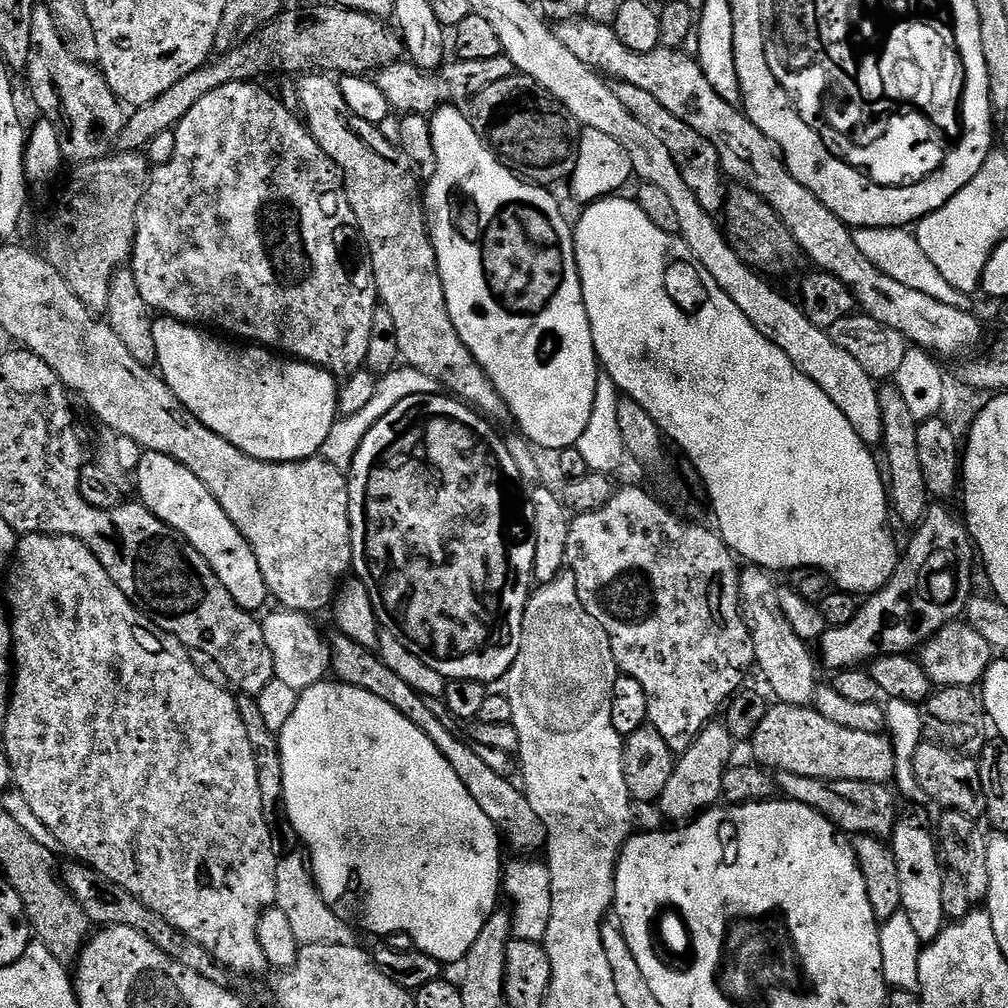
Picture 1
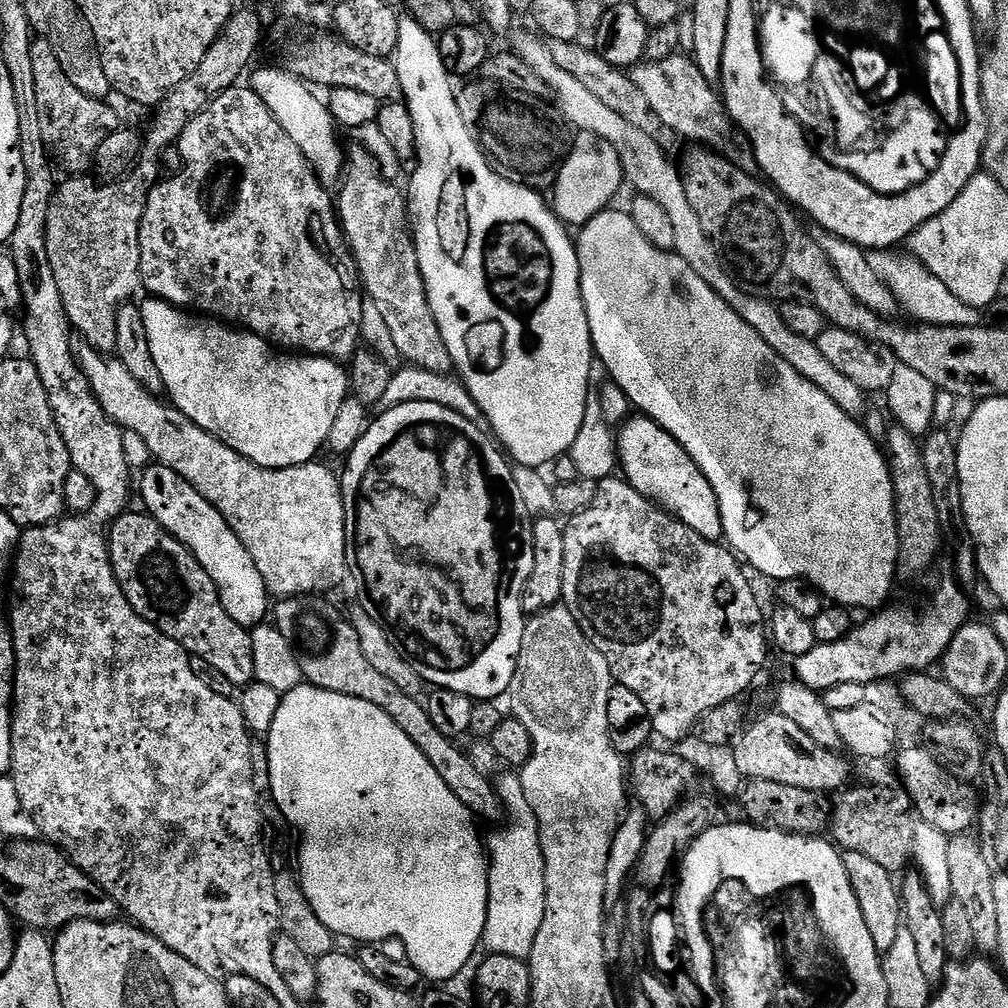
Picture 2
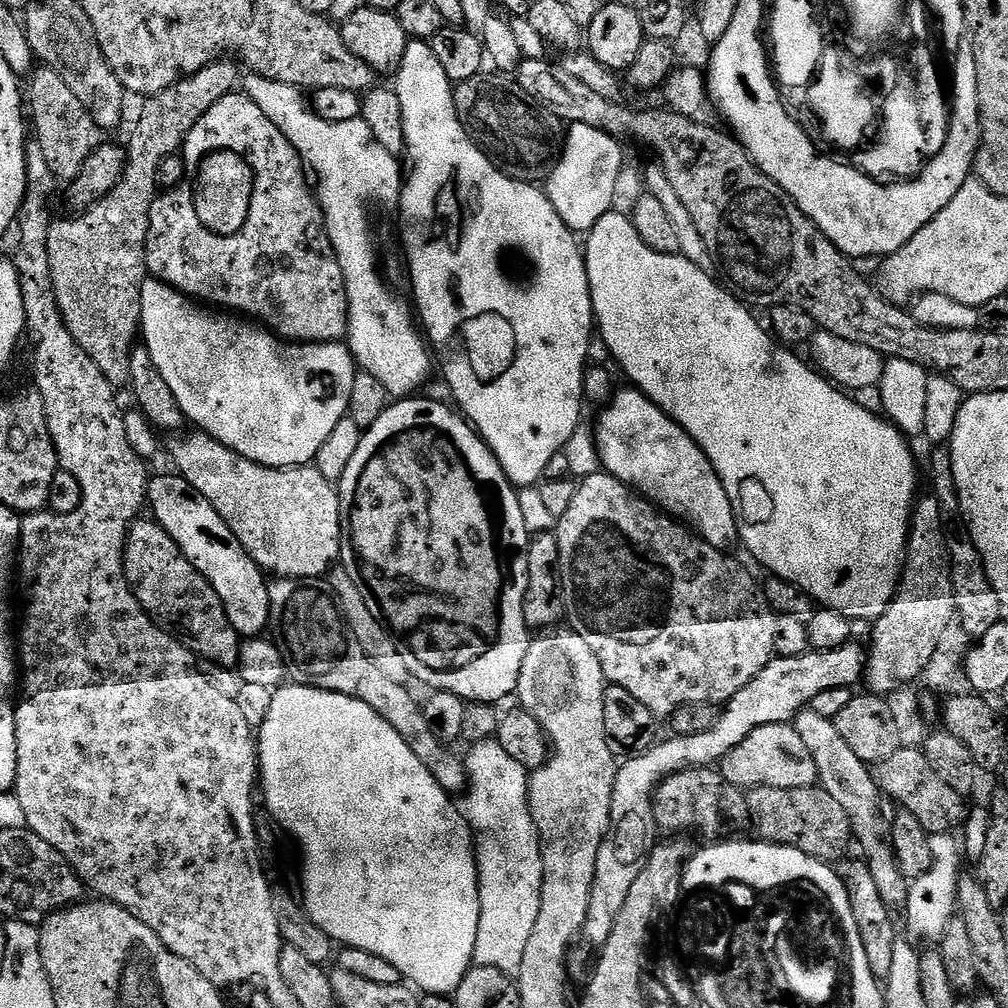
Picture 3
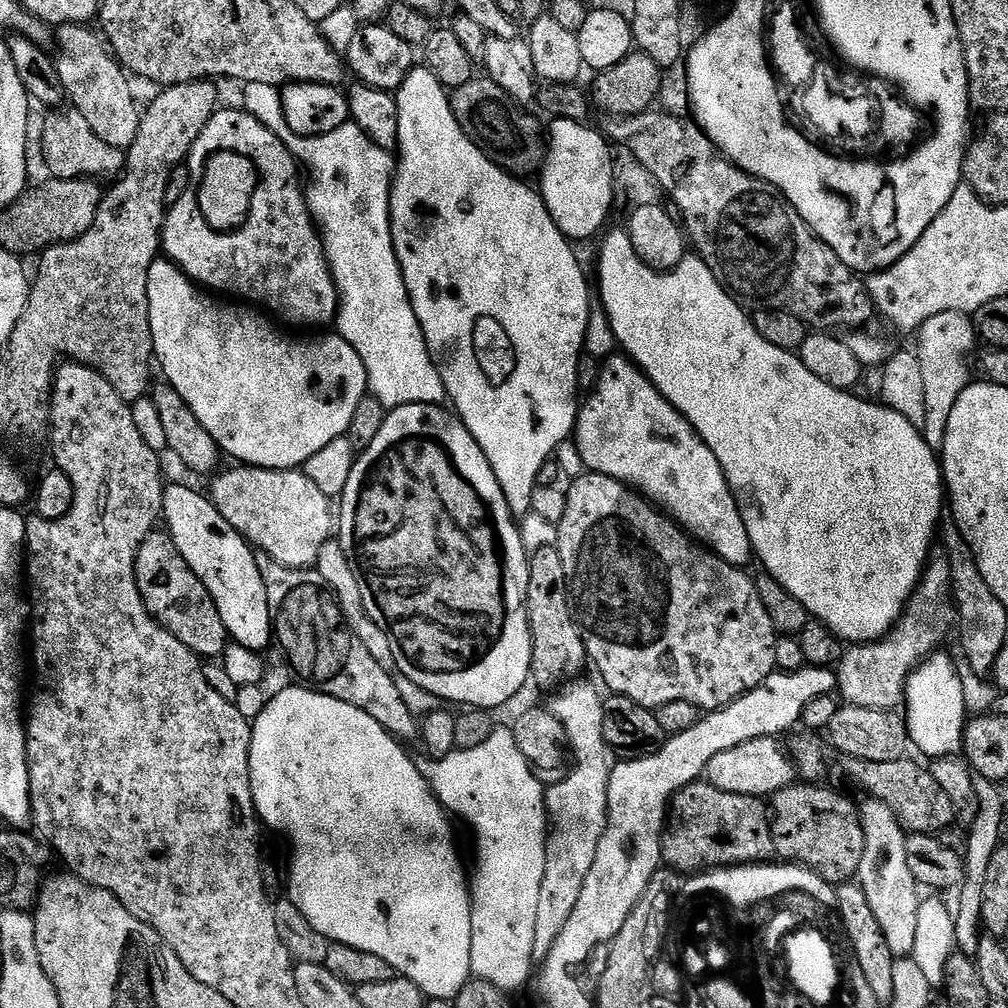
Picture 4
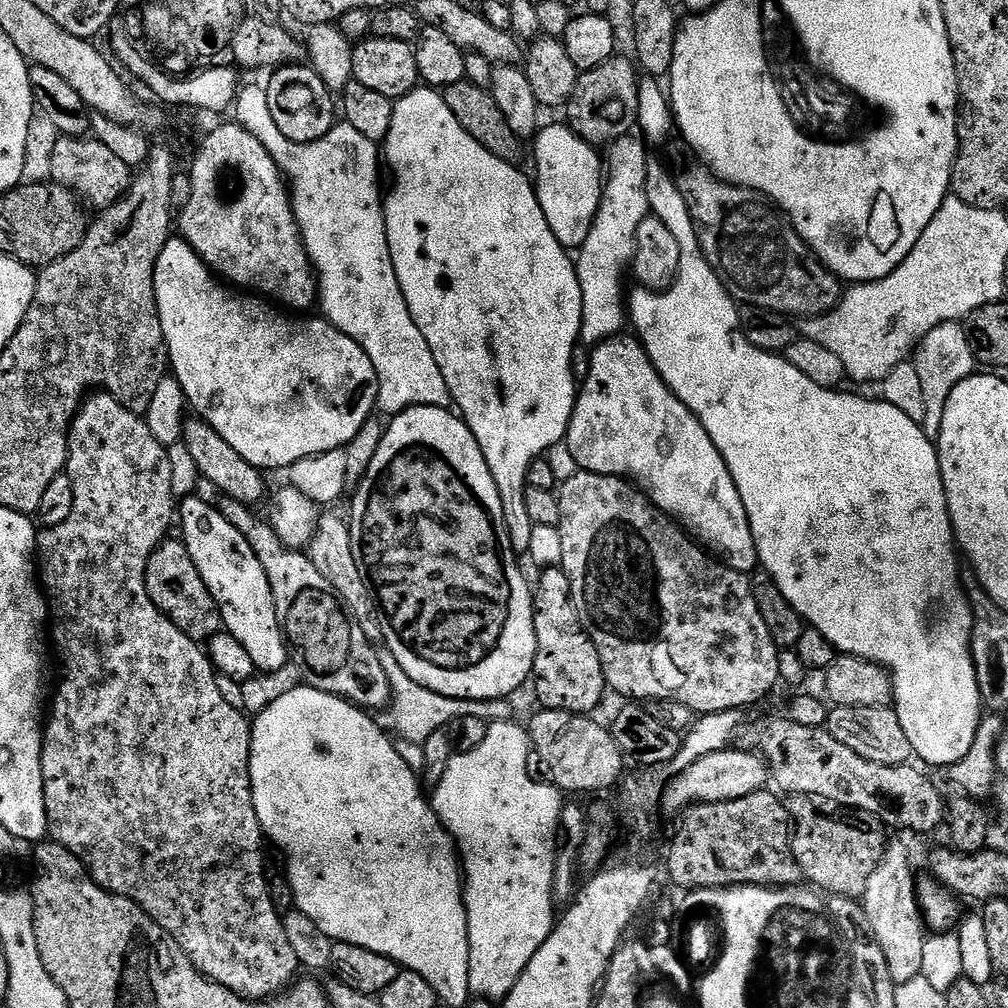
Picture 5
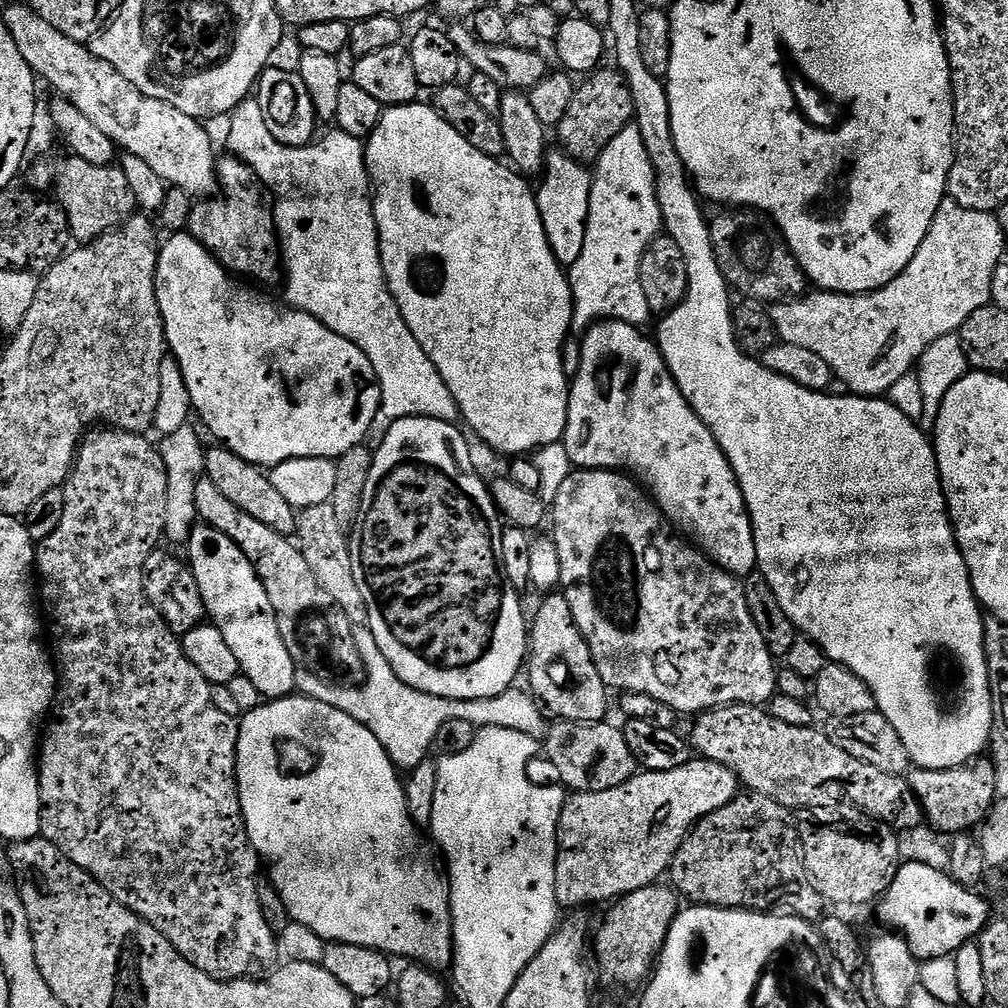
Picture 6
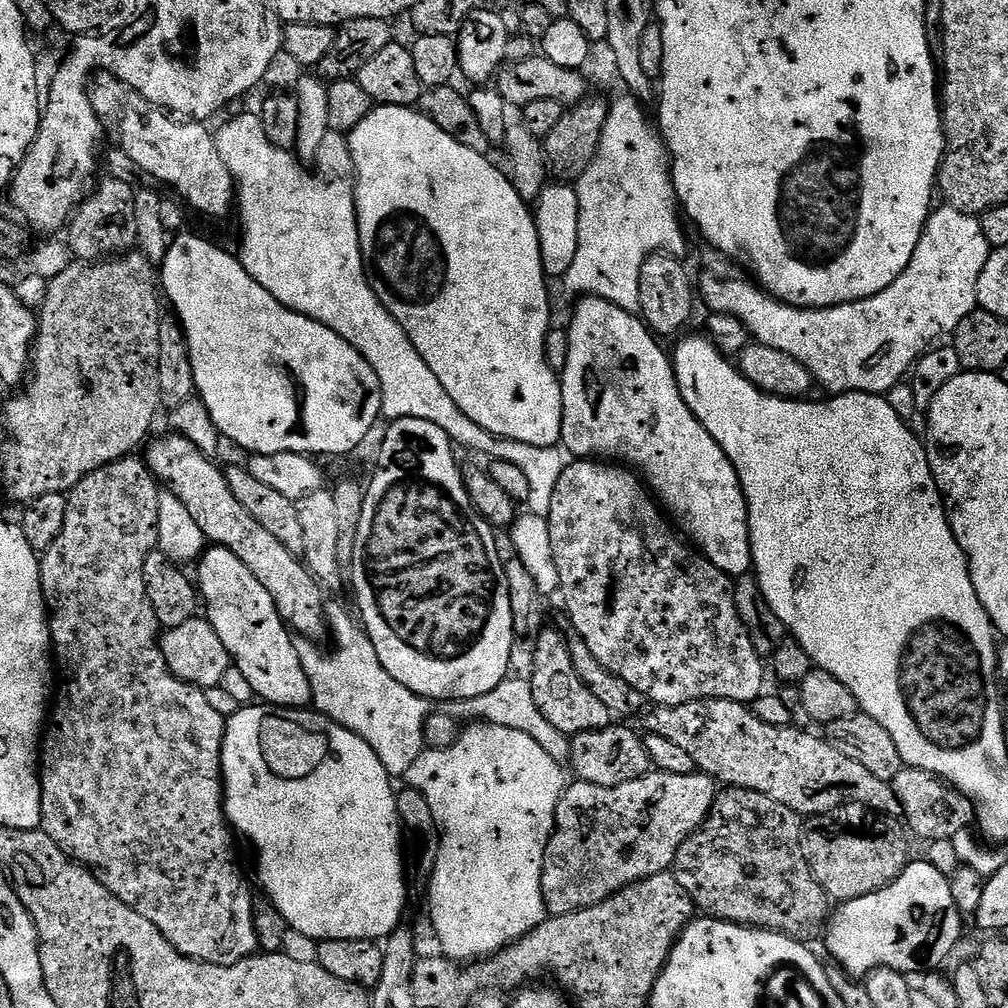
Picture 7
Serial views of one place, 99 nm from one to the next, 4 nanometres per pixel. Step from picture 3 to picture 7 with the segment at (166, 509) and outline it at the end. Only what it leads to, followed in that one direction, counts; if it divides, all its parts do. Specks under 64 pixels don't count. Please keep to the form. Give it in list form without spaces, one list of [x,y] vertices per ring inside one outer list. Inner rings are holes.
[[[209,547],[200,557],[198,567],[198,592],[203,607],[204,604],[208,607],[206,619],[214,626],[218,638],[222,638],[234,666],[246,674],[253,693],[272,706],[307,709],[314,699],[300,661],[302,652],[296,649],[293,633],[278,614],[274,598],[266,594],[266,586],[262,586],[250,566],[228,548]]]

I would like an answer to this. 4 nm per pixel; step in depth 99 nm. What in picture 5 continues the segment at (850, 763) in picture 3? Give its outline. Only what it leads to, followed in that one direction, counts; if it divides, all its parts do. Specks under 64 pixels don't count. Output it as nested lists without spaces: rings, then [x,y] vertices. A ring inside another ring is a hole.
[[[885,847],[884,857],[874,874],[870,874],[870,882],[866,882],[862,903],[892,979],[897,985],[908,984],[915,976],[919,976],[922,970],[922,946],[926,939],[926,925],[922,919],[914,880],[912,884],[912,868],[908,865],[906,849]]]

